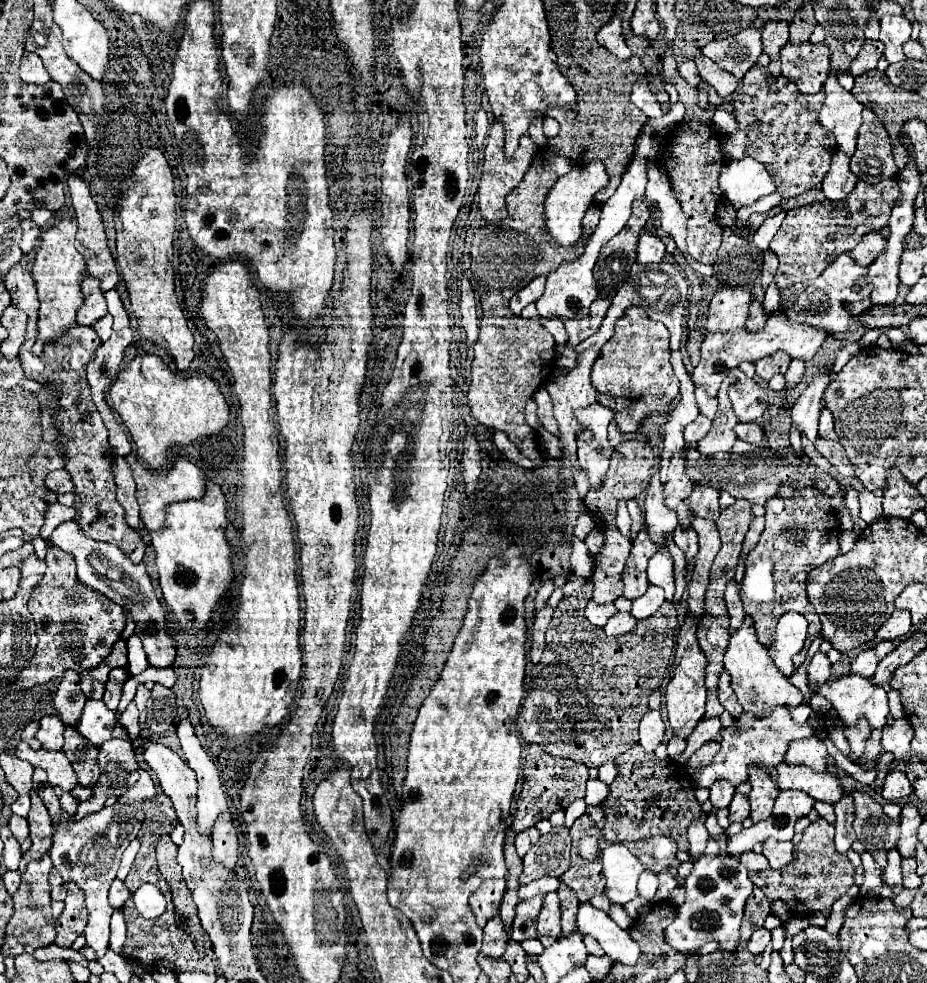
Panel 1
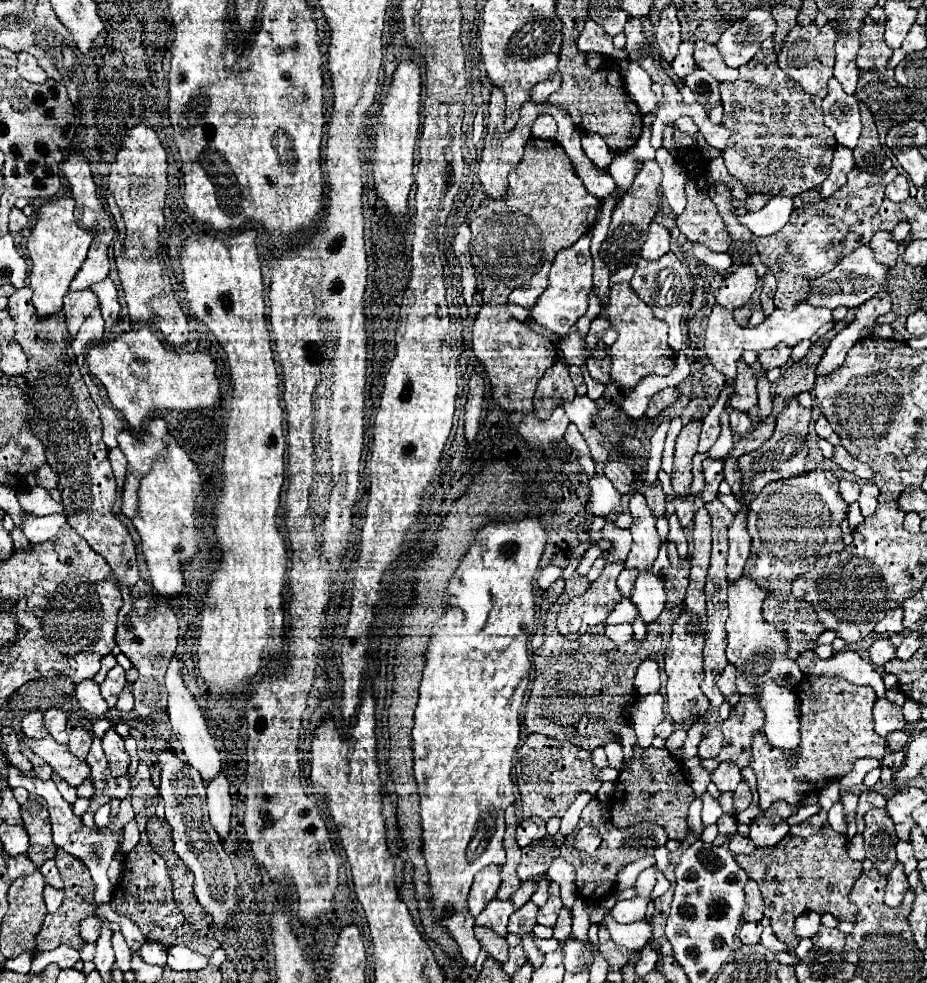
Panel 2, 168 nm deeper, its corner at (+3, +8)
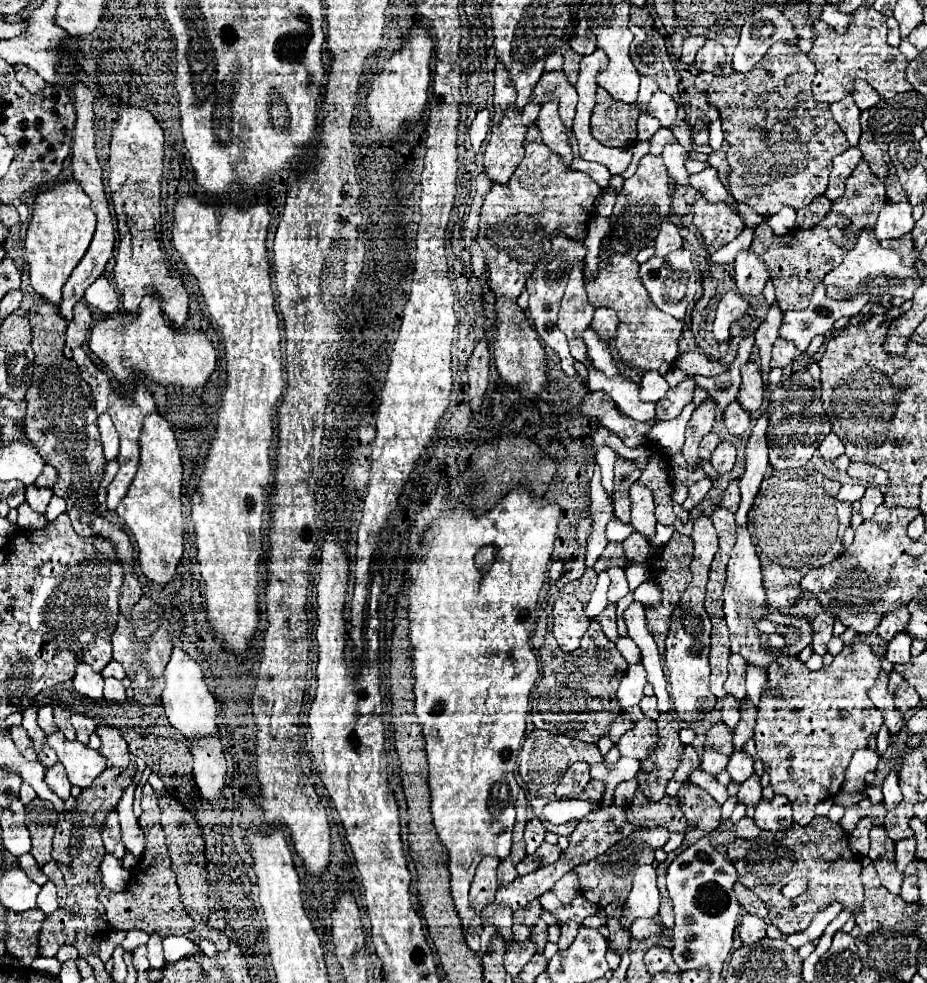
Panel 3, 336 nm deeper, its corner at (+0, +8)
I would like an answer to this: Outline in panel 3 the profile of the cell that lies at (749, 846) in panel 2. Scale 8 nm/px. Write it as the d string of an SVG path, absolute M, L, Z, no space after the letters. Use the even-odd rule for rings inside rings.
M741 818L739 822L737 822L737 826L735 826L735 836L737 838L743 838L743 840L753 840L753 838L757 838L759 836L759 828L755 826L755 822L751 820L751 818Z

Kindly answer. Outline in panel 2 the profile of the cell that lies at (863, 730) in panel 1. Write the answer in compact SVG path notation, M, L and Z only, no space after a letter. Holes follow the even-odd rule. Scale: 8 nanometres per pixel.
M804 676L796 686L796 696L800 700L800 744L796 748L796 764L790 764L788 754L772 746L764 732L756 732L752 740L750 766L758 778L760 810L768 810L768 806L778 800L798 808L802 798L808 794L820 794L828 782L848 774L854 760L864 756L882 760L884 756L886 742L876 734L872 720L876 696L870 686L856 686L840 678Z

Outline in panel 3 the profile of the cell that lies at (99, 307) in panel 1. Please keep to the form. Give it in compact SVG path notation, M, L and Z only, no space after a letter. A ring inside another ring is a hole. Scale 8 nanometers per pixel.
M81 300L75 304L75 316L67 328L67 342L63 350L67 358L71 358L73 348L83 346L83 342L89 338L89 328L91 328L91 306L85 300Z

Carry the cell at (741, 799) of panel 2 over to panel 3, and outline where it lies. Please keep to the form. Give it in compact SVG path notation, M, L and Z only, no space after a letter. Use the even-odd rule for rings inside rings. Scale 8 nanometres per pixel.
M753 774L751 778L747 778L741 784L737 798L745 806L757 806L759 804L759 800L761 800L761 782L759 782L759 776L757 774Z

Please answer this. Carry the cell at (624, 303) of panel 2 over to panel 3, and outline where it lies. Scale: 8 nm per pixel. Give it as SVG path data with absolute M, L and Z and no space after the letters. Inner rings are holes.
M609 254L609 266L599 258L599 276L593 282L585 284L589 302L593 306L607 306L617 312L619 328L615 338L615 350L623 364L645 374L649 370L657 370L659 374L667 374L679 352L677 352L677 336L683 330L683 322L661 312L649 298L647 290L639 280L639 264L629 254Z

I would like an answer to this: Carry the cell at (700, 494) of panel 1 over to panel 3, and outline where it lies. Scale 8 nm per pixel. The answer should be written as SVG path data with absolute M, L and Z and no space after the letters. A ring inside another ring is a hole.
M721 442L717 450L711 456L711 466L717 470L717 474L727 474L735 464L735 448L729 442Z

